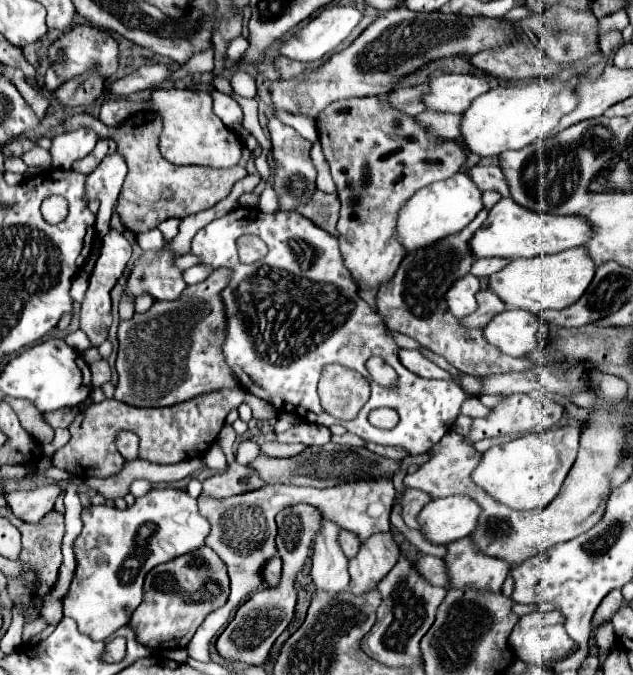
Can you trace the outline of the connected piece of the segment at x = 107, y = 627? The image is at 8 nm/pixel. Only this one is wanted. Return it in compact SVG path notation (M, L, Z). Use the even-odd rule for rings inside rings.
M173 487L153 489L149 495L139 497L135 505L123 511L107 505L83 507L81 521L83 521L83 531L73 541L77 569L69 593L63 597L63 613L69 613L69 617L77 621L79 631L89 635L91 639L107 639L119 627L127 625L131 613L141 603L143 577L155 565L203 547L205 537L209 535L209 521L199 515L197 499L192 498L185 489L173 489Z

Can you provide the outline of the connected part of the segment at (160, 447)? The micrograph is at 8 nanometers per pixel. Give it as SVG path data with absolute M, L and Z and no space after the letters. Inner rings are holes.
M239 387L217 389L215 393L203 393L195 397L195 401L183 401L183 405L173 405L171 409L141 409L115 399L91 403L81 409L69 425L71 441L53 455L53 465L81 479L119 473L119 469L123 469L123 457L115 445L119 431L133 431L139 435L139 459L157 465L201 457L215 443L227 413L239 407L245 401L245 395L247 393Z

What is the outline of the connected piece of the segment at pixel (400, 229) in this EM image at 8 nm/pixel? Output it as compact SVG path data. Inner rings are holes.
M455 173L445 181L435 181L419 189L411 199L407 199L403 209L397 213L397 241L403 243L405 253L423 249L423 245L433 245L451 233L459 233L459 229L471 223L479 209L483 209L481 191L475 189L475 183L465 173Z

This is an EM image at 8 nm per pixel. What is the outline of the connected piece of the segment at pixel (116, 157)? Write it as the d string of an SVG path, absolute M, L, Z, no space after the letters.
M119 153L107 155L97 165L97 169L87 175L85 201L89 203L97 199L101 203L101 235L109 231L109 219L111 219L113 205L117 201L125 175L127 175L127 165Z

